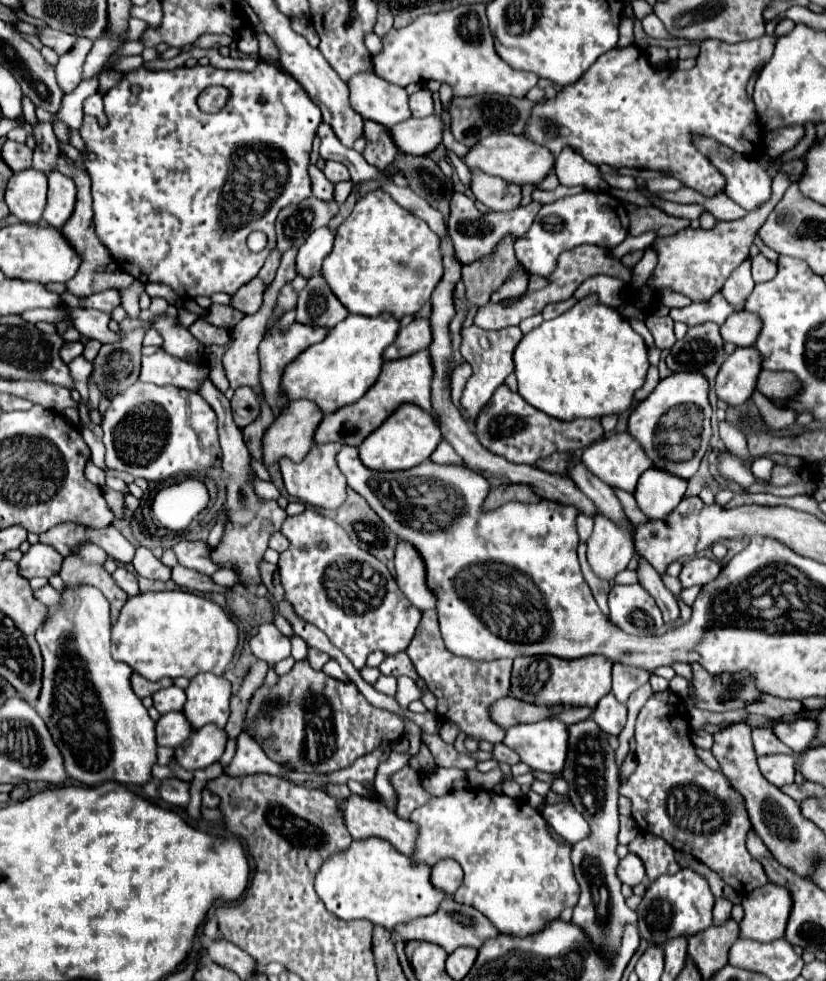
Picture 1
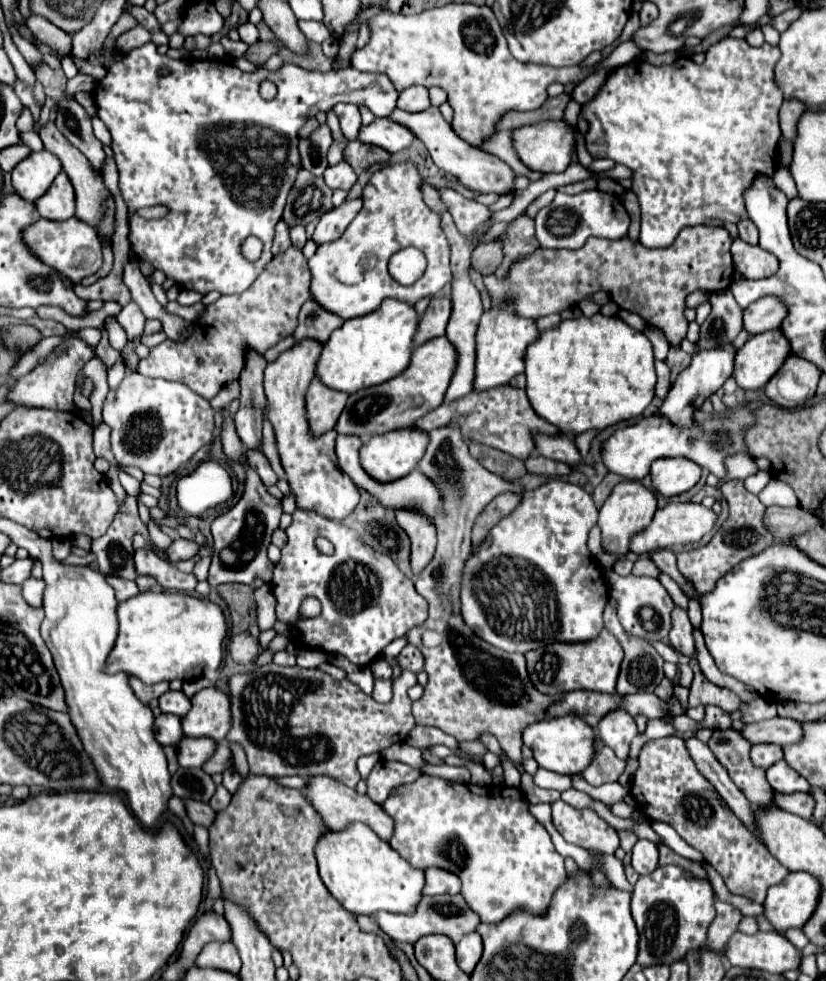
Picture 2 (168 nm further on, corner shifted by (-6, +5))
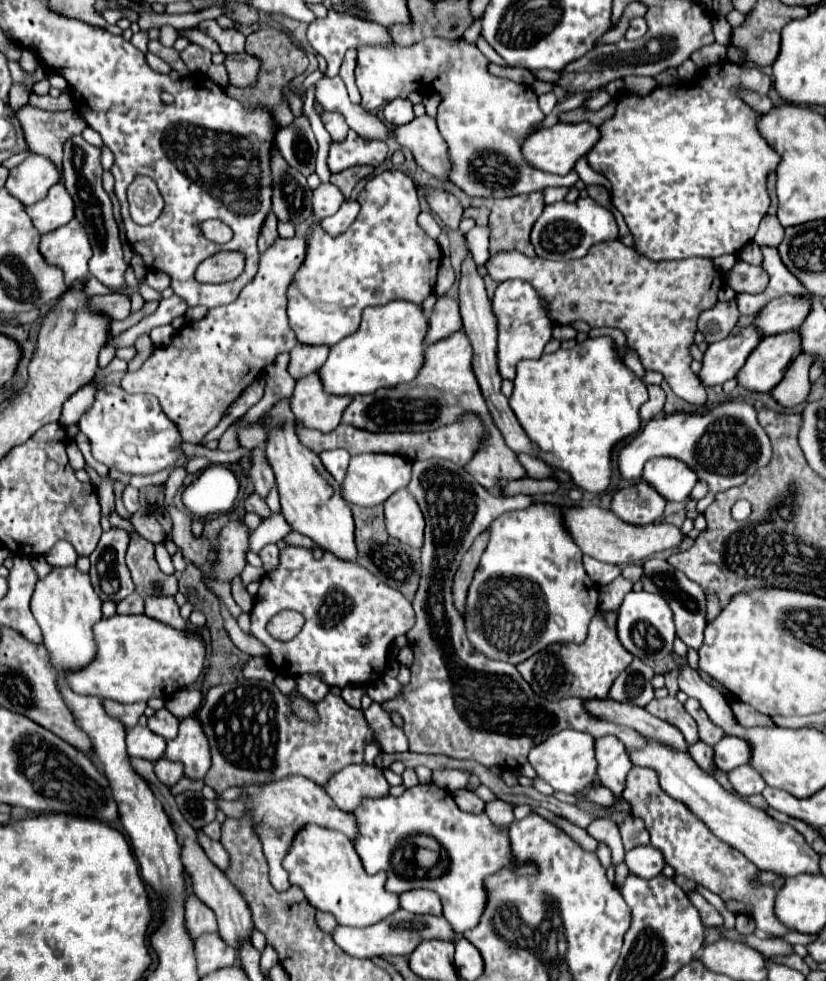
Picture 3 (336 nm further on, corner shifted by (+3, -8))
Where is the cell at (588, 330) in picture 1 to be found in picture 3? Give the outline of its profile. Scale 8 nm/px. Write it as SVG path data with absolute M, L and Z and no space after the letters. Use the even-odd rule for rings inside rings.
M585 338L571 350L559 348L537 360L519 362L509 406L539 446L543 462L567 470L579 488L603 492L611 478L611 448L639 430L639 408L647 398L645 382L623 364L615 342Z

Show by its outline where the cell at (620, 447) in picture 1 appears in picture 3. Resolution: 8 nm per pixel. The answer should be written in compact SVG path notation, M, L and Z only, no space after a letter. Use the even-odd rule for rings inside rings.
M725 402L705 416L679 412L649 420L629 444L619 448L619 476L623 480L641 480L641 470L651 458L677 458L695 470L699 480L707 482L709 494L697 502L697 510L703 512L713 502L715 494L741 486L759 466L765 466L771 458L771 444L765 430L759 426L757 412L751 404Z

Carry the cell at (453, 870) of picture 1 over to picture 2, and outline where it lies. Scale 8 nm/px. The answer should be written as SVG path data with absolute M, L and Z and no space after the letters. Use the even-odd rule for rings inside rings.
M426 869L424 871L426 885L424 885L424 895L456 895L460 893L460 879L454 873L444 873L444 869Z

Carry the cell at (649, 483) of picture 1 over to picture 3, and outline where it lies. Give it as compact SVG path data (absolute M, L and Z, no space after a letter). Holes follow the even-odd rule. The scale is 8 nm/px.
M653 458L643 468L643 480L651 484L665 500L683 502L697 484L695 472L675 458Z

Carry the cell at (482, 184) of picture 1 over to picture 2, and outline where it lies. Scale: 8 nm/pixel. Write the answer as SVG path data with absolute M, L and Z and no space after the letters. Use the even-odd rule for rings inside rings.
M430 107L430 109L424 109L420 113L408 113L408 111L402 111L402 109L394 109L388 115L388 119L406 127L408 131L412 131L416 135L416 139L420 139L426 145L432 161L442 171L456 177L464 187L468 187L476 193L498 193L498 195L512 189L512 181L516 177L514 171L502 159L498 159L496 155L490 155L490 153L468 145L464 139L456 137L454 129L444 121L438 107Z

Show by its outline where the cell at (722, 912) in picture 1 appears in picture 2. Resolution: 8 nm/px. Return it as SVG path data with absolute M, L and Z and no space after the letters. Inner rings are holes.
M716 901L716 919L708 927L708 937L706 937L704 947L708 951L722 953L728 937L738 931L738 925L740 925L742 917L744 915L734 905L724 903L724 901Z

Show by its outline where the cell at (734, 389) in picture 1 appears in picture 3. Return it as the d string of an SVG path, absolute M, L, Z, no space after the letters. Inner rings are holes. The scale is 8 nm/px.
M797 332L765 336L749 354L735 380L749 392L769 392L781 382L785 370L799 354Z

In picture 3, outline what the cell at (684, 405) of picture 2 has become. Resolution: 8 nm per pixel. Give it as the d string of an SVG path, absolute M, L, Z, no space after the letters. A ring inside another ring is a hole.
M747 326L739 336L727 336L725 340L709 344L699 370L701 386L713 388L735 378L737 370L745 364L747 354L759 344L759 340L761 336Z

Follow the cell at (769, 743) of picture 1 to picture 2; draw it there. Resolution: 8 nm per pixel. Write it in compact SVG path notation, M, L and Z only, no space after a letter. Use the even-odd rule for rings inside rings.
M756 745L750 751L752 765L760 767L760 769L768 769L780 759L782 759L782 747L780 745Z

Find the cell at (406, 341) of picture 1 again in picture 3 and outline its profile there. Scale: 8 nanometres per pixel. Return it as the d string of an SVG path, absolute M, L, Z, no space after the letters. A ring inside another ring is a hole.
M439 296L437 304L433 306L433 312L429 316L429 330L425 338L425 346L435 344L437 340L443 340L455 332L461 330L461 316L459 316L459 302L449 296Z

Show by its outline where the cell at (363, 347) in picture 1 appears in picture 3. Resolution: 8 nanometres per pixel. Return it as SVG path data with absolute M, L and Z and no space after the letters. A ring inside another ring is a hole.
M393 300L385 306L363 310L359 330L331 346L327 362L319 368L323 390L333 396L359 396L373 394L379 388L411 382L423 364L425 332L427 320L417 304Z

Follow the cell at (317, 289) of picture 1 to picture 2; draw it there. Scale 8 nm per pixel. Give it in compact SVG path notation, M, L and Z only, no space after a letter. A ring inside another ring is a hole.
M308 299L300 311L298 317L298 329L294 333L294 341L304 341L304 339L314 339L320 341L322 345L330 339L330 333L338 327L342 327L344 321L332 313L324 313L320 305L316 305L312 299Z

